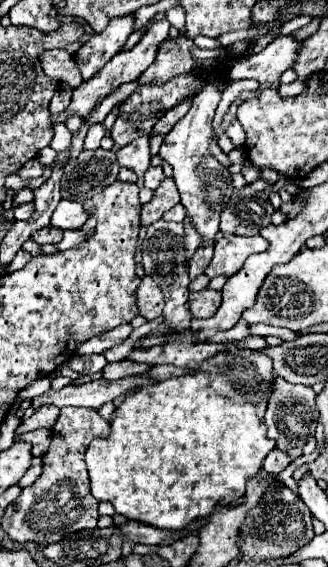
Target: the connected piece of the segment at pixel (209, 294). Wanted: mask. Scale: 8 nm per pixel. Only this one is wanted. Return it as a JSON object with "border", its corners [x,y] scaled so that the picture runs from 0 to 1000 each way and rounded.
{"border":[[[625,508],[607,515],[588,515],[576,522],[576,540],[588,561],[643,561],[674,536],[674,515]]]}

